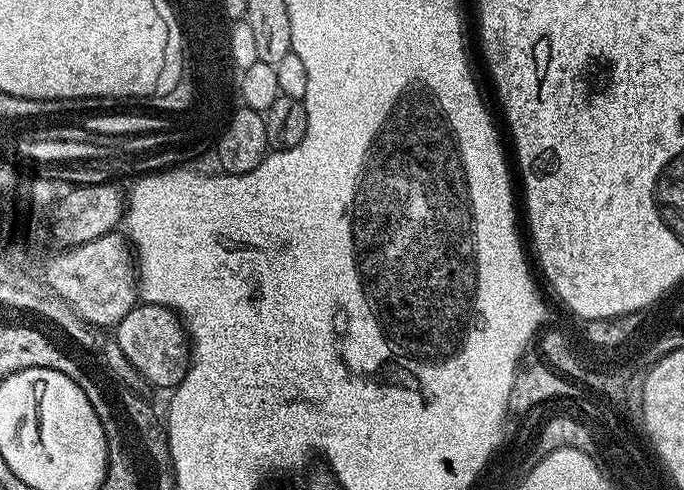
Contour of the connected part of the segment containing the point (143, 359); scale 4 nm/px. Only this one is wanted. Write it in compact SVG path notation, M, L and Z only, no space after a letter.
M137 303L136 307L122 318L124 324L116 333L122 354L133 363L141 381L149 380L156 388L171 390L188 373L190 348L186 343L184 325L175 312L157 304Z

